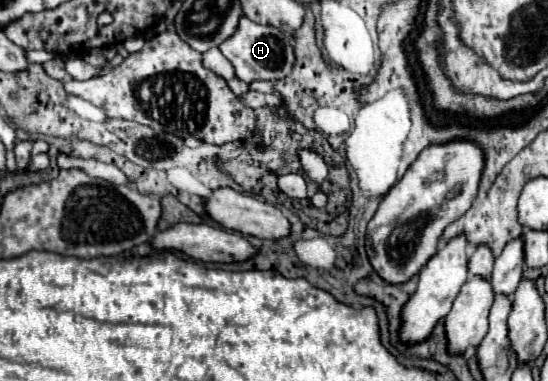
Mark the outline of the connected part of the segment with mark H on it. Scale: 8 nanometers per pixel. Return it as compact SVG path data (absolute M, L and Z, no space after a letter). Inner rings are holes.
M240 17L238 29L234 31L234 35L230 35L226 41L222 41L222 45L218 49L232 63L238 79L242 79L242 81L254 81L254 79L278 81L278 79L286 77L292 69L292 63L294 63L292 47L294 47L292 33L286 33L272 25L254 23L248 17Z

